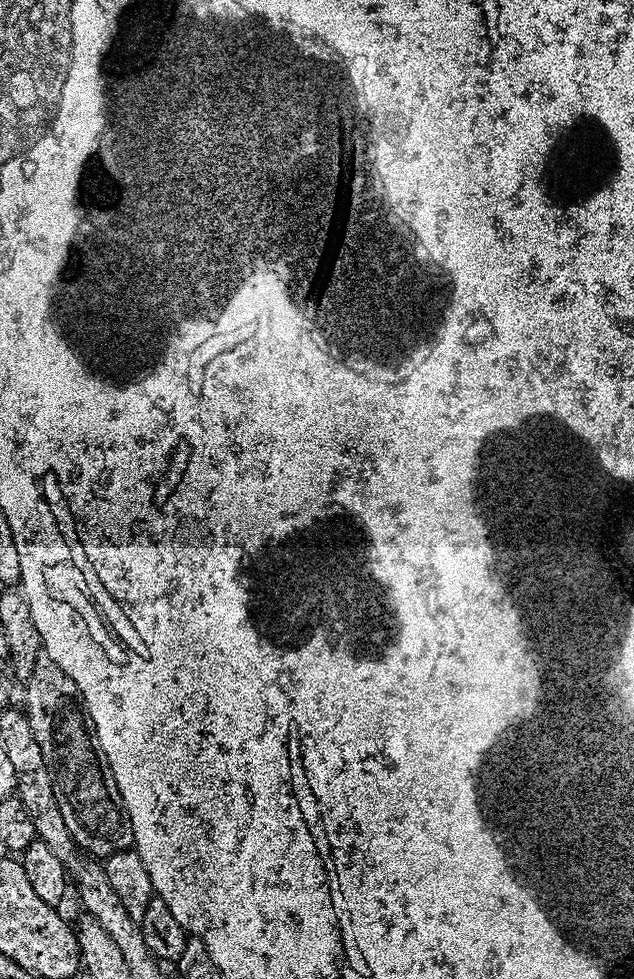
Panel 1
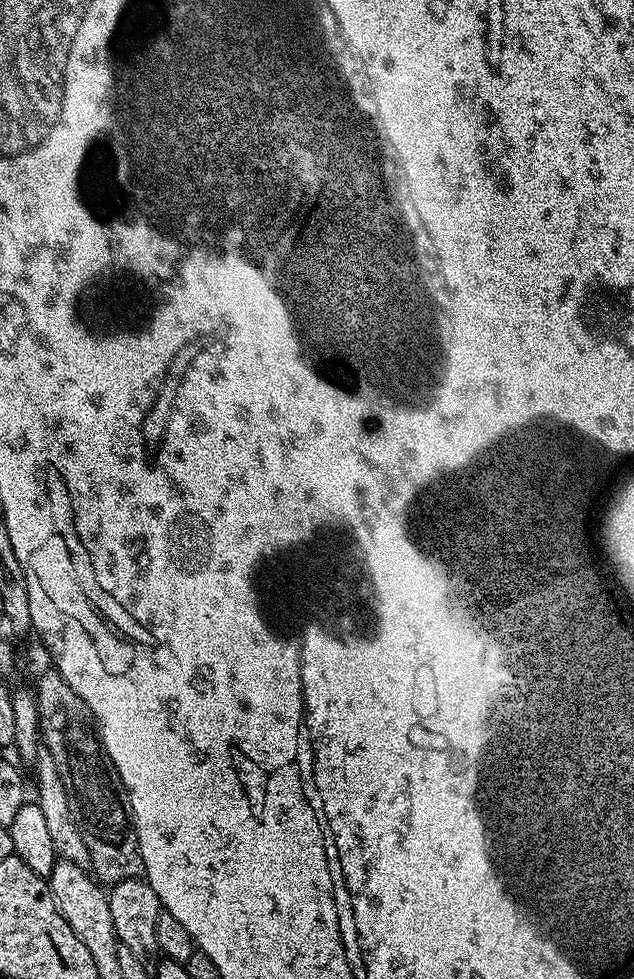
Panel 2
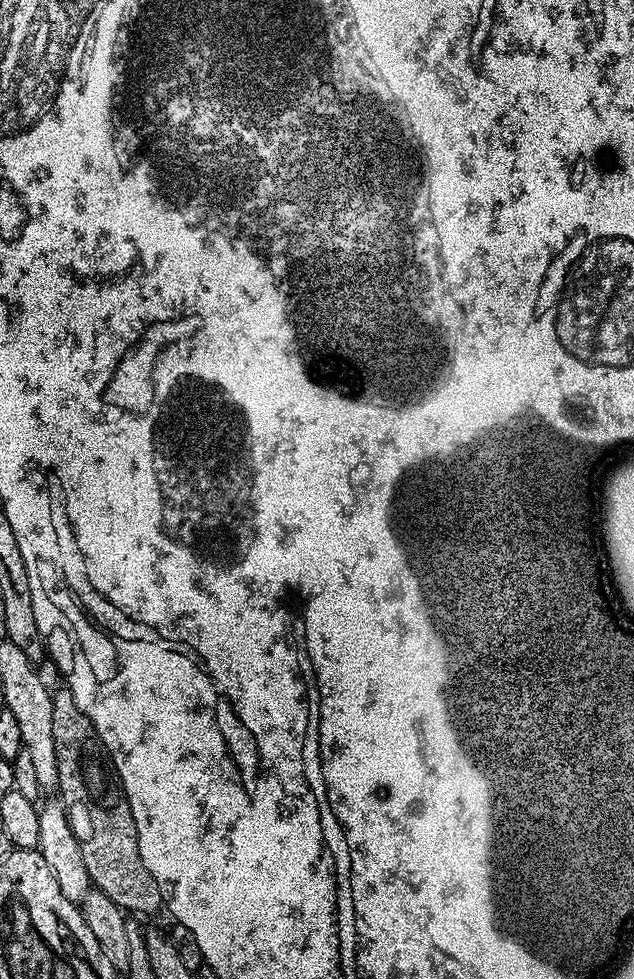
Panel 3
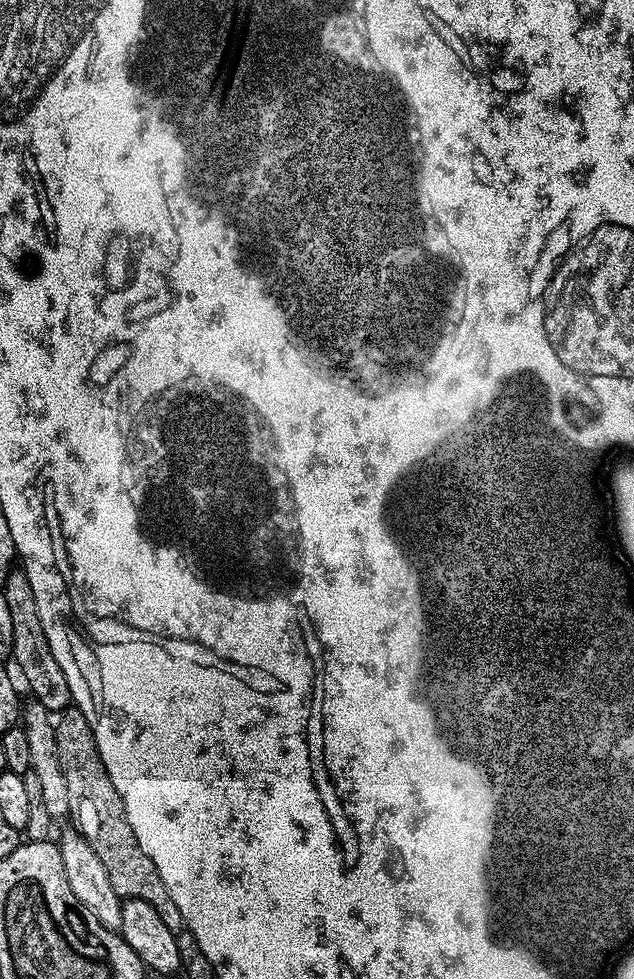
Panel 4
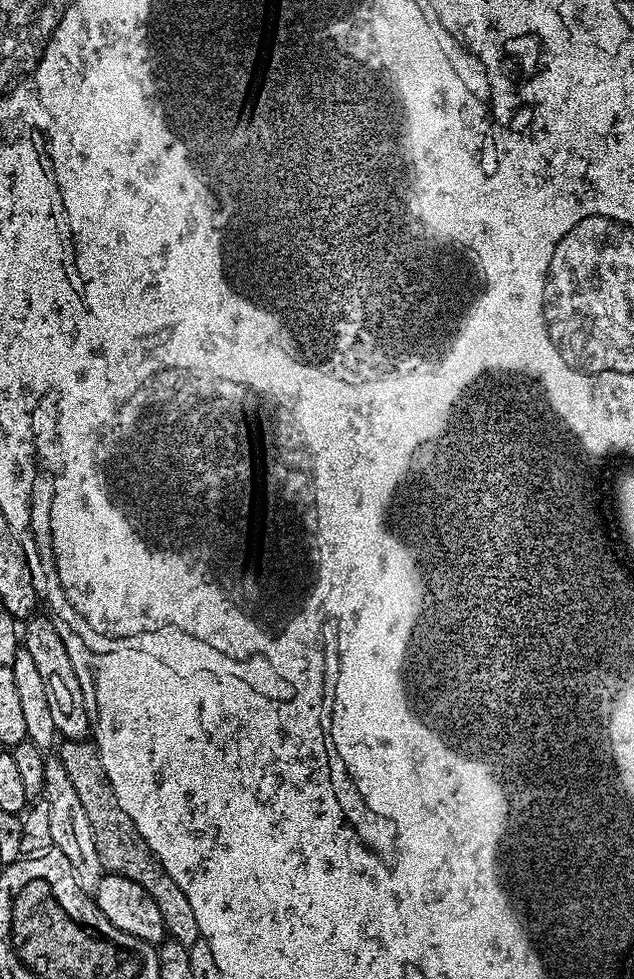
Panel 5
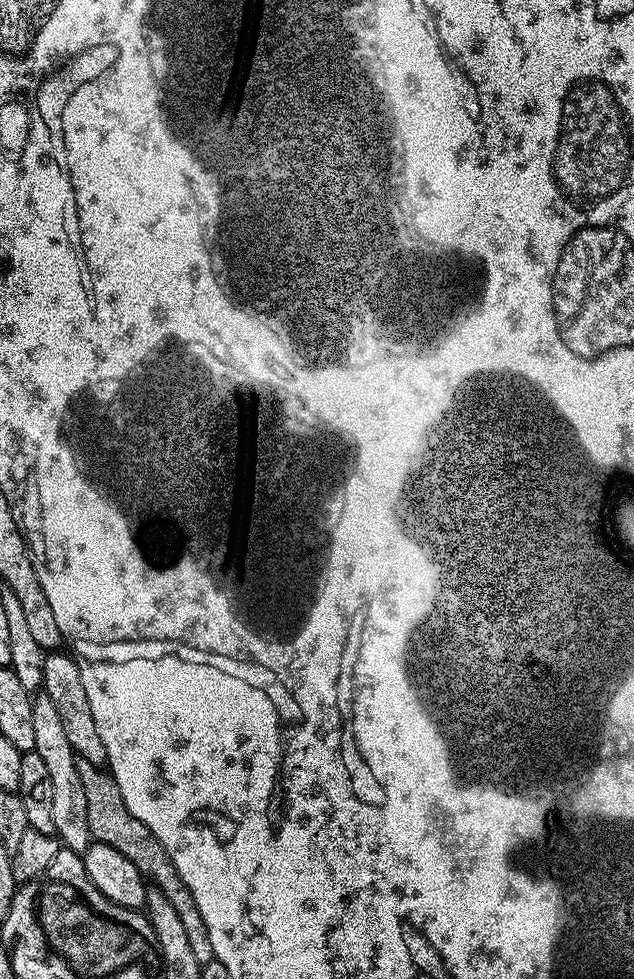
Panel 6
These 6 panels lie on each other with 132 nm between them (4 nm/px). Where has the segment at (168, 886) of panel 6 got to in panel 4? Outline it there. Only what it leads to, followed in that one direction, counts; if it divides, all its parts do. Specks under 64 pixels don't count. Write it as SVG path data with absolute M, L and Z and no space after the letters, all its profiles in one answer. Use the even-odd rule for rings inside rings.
M69 706L59 713L55 725L58 762L62 762L62 774L66 774L66 791L70 793L71 823L84 836L94 853L98 854L114 886L114 893L124 900L141 900L154 906L154 910L158 910L158 918L162 918L162 922L166 922L172 932L179 934L185 931L184 919L182 914L178 914L178 906L174 906L170 890L166 890L162 878L158 878L158 870L154 870L154 862L146 858L146 850L138 846L138 838L134 838L134 830L130 830L130 818L126 818L122 798L118 790L114 790L114 782L110 782L106 766L102 766L102 758L94 742L94 730L90 730L86 714L82 714L75 706Z

